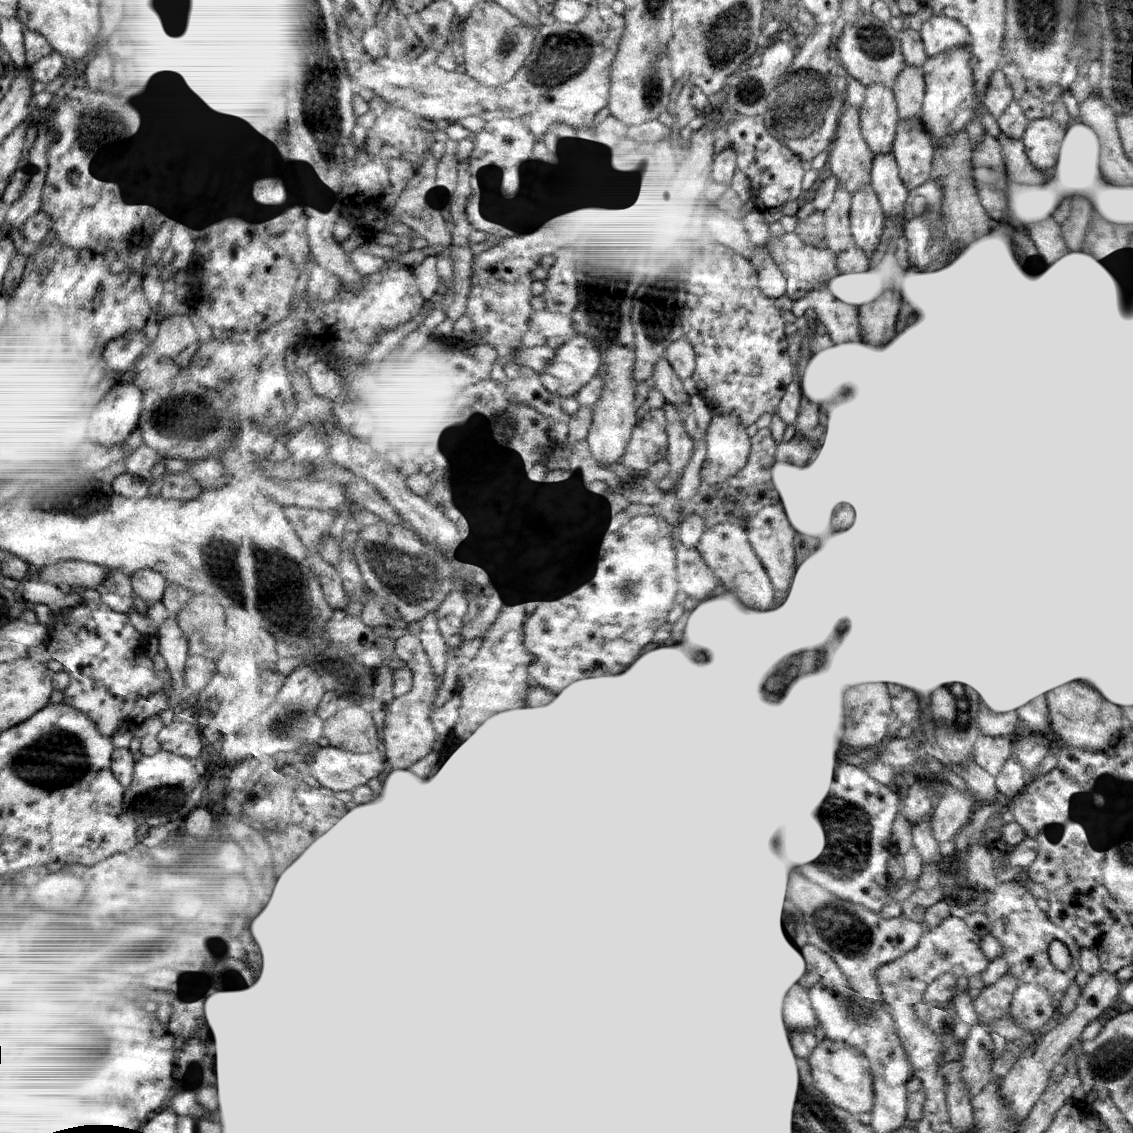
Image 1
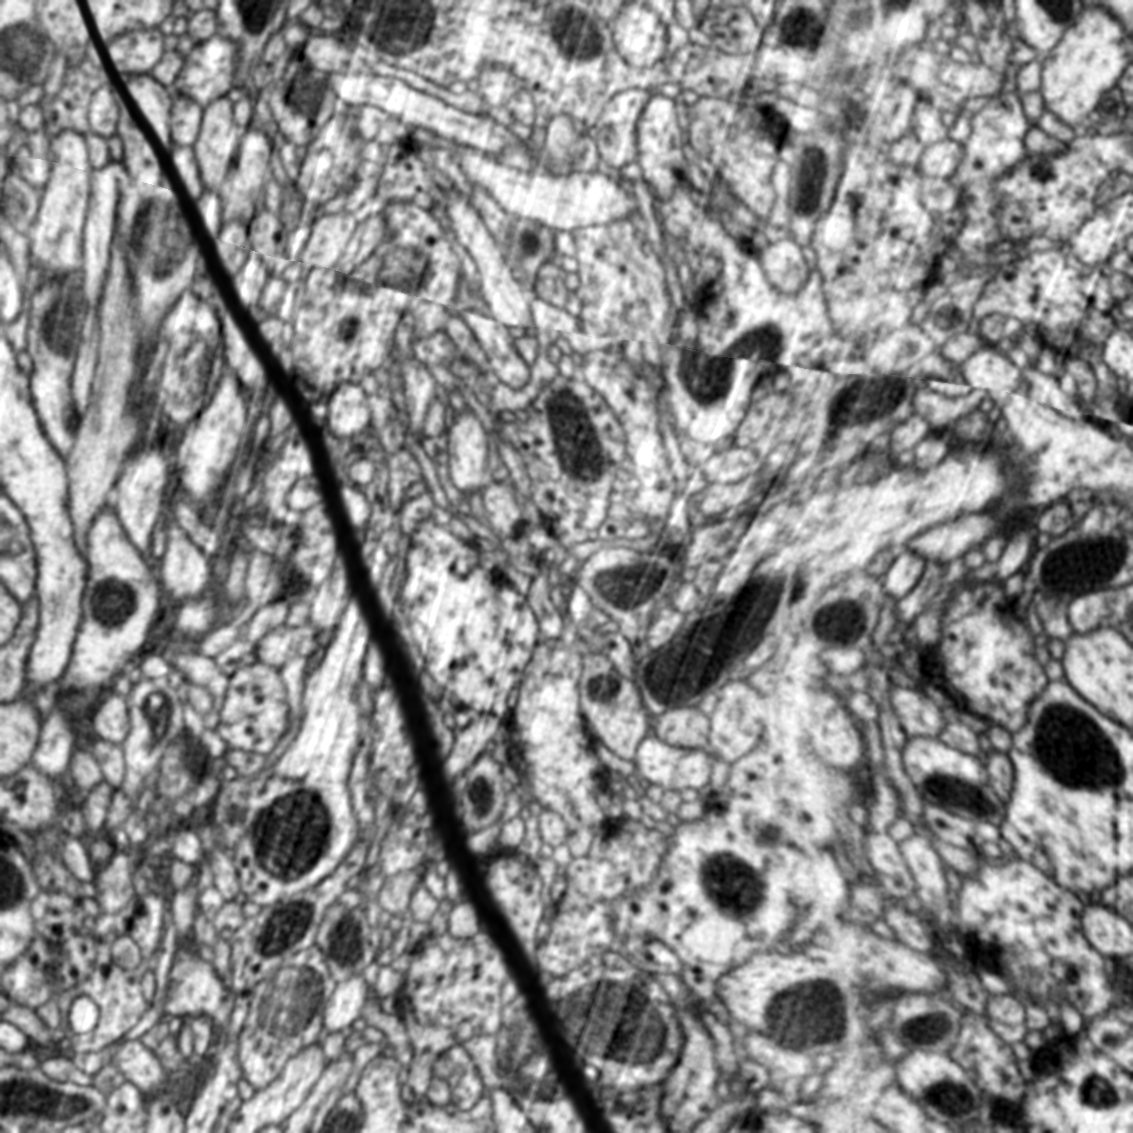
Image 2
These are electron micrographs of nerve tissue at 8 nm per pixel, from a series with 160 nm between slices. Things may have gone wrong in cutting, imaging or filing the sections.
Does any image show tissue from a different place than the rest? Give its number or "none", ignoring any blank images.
none

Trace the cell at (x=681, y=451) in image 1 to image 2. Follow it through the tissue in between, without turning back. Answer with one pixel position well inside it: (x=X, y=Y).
(x=402, y=470)

